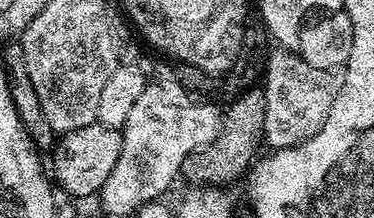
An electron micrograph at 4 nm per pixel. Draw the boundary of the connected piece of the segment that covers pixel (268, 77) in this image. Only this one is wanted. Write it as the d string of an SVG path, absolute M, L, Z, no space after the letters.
M289 49L270 50L265 60L263 72L263 90L265 93L265 134L263 136L270 148L298 147L306 143L319 129L323 129L323 121L327 113L331 113L331 105L339 93L343 82L340 70L324 71L311 69L301 61L300 54Z

